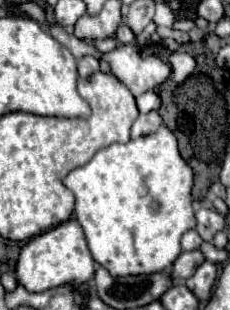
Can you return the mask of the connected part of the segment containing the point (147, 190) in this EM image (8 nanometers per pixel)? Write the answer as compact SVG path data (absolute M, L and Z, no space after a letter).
M163 119L156 133L100 149L86 165L70 171L64 177L64 185L76 195L74 213L84 229L94 261L106 267L112 277L166 271L182 253L180 237L196 227L190 195L192 175L192 169L180 157L174 133L164 124Z

